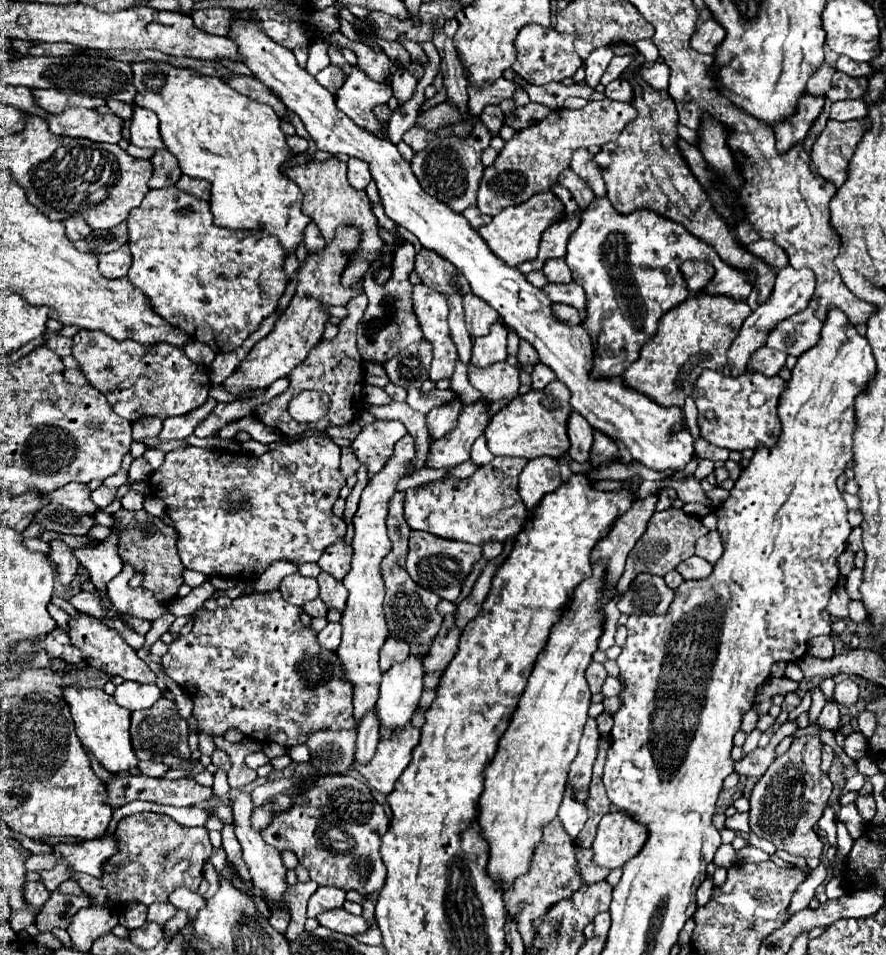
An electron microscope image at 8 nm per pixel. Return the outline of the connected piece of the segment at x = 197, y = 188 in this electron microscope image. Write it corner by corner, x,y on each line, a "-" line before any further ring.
181,175
181,179
179,179
175,185
181,187
185,193
189,193
189,195
193,195
193,197
199,197
199,199
203,199
203,201
209,201
209,191
211,191
209,181

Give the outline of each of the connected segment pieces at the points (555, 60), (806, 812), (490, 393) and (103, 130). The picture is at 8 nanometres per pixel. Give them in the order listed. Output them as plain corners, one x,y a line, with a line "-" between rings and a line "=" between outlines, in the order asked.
525,25
517,39
515,39
515,49
517,49
517,61
513,69
523,77
527,83
533,85
545,85
551,81
563,81
565,77
573,77
575,71
583,65
583,59
575,53
573,49
573,37
567,33
557,33
553,29
543,29
539,25
=
803,735
795,739
783,757
777,757
759,783
751,791
751,831
757,837
771,839
789,855
821,857
823,841
815,833
815,825
823,815
823,807
831,795
831,779
819,771
823,741
819,735
=
501,361
489,369
475,369
469,365
469,381
487,401
507,399
513,401
519,395
519,369
=
69,107
63,113
53,115
47,123
55,135
63,137
79,137
103,143
119,143
121,139
121,119
111,113
101,115
91,109

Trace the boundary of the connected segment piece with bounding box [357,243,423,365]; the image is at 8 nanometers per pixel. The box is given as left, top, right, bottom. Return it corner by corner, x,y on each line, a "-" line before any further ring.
405,243
393,255
393,263
391,263
393,275
385,285
377,285
371,275
365,277
363,293
367,295
369,305
357,327
357,349
363,357
363,361
373,361
373,363
383,365
393,355
397,355
403,349
407,349
409,345
421,341
423,335
419,329
419,321
413,313
413,305
411,305
409,273
413,271
413,261
415,261
415,249
411,243

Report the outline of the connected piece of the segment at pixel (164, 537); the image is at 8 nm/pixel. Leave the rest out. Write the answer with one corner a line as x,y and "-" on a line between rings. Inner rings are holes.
119,509
117,513
111,515
113,517
113,529
119,531
119,543
117,543
117,551
119,557
123,559
123,563
131,563
135,573
143,573
143,589
149,589
155,599
159,603
171,603
177,597
179,587
183,585
183,563
179,559
177,553
177,533
173,527
165,525
159,517
149,515
147,511
127,511
127,509

